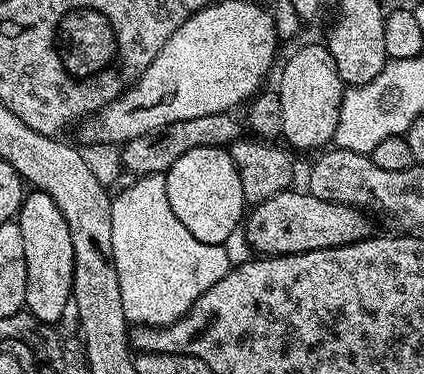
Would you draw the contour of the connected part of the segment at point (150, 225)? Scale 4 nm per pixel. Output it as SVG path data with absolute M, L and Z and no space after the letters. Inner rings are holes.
M165 173L141 175L119 192L112 200L112 252L120 283L121 307L127 321L133 325L167 326L182 318L195 300L232 268L228 248L204 244L177 219L168 203Z

